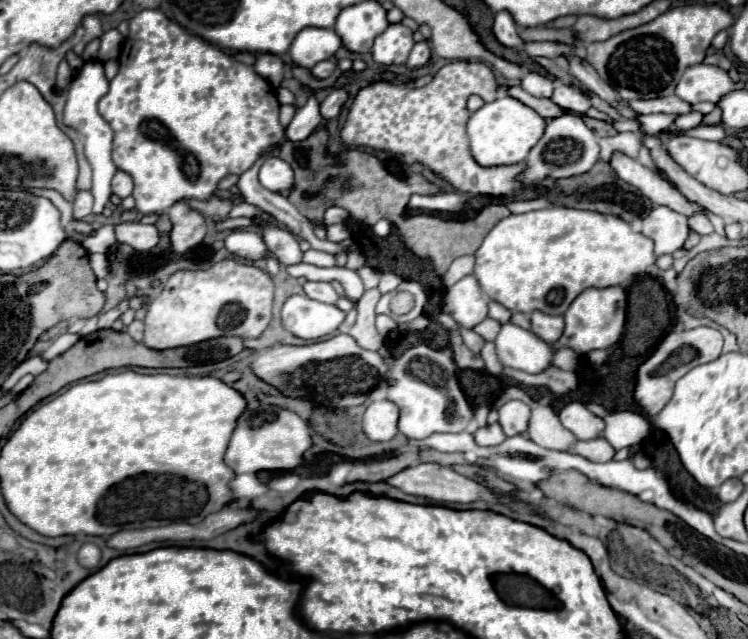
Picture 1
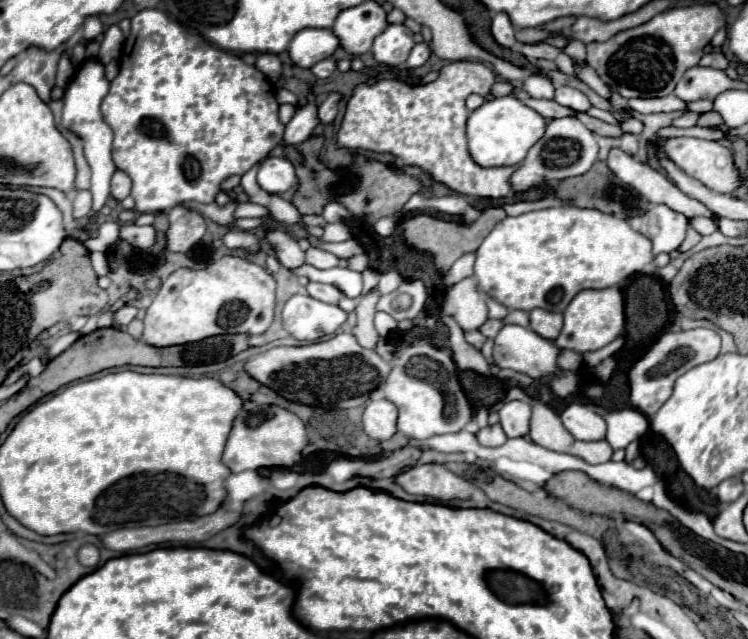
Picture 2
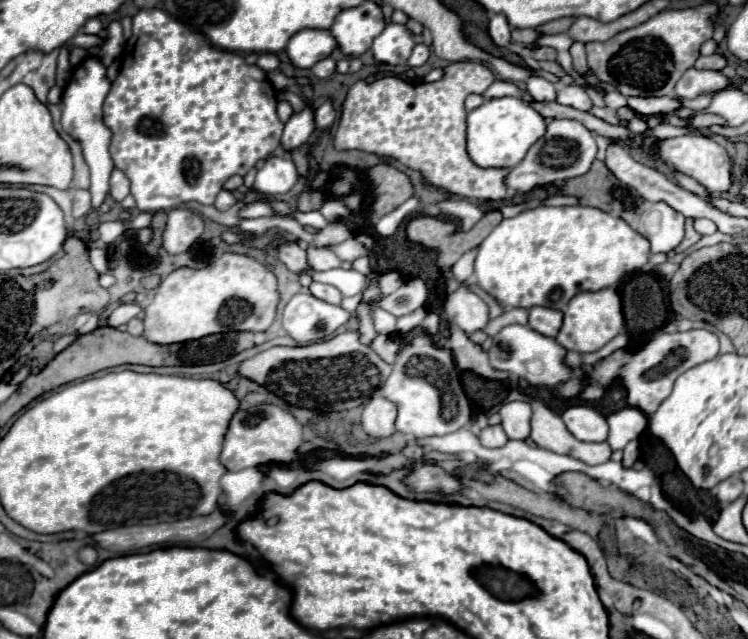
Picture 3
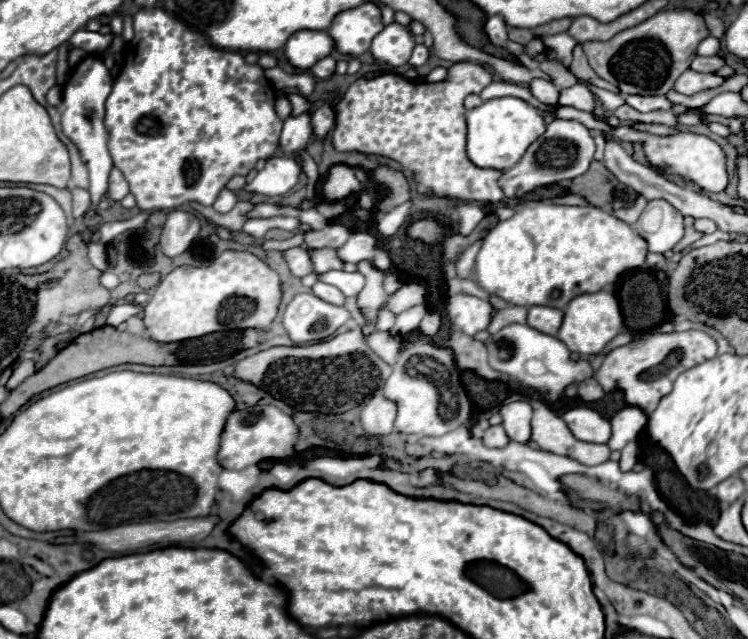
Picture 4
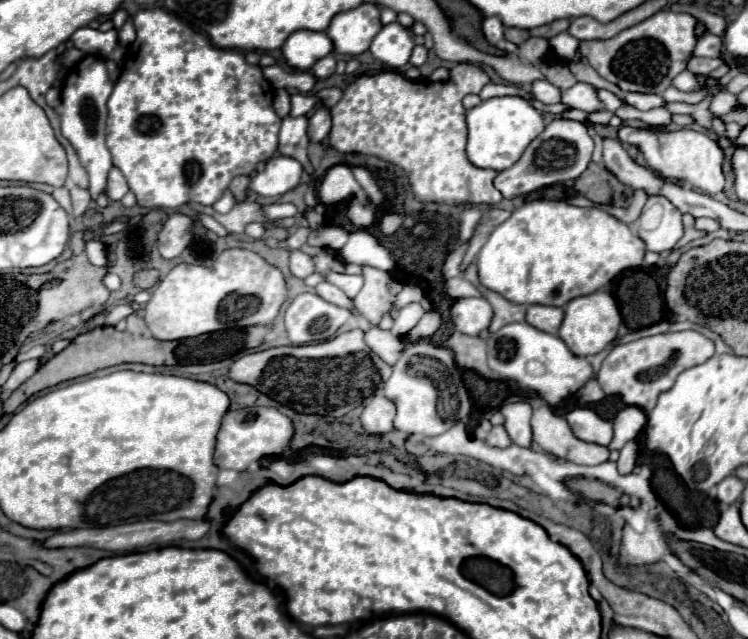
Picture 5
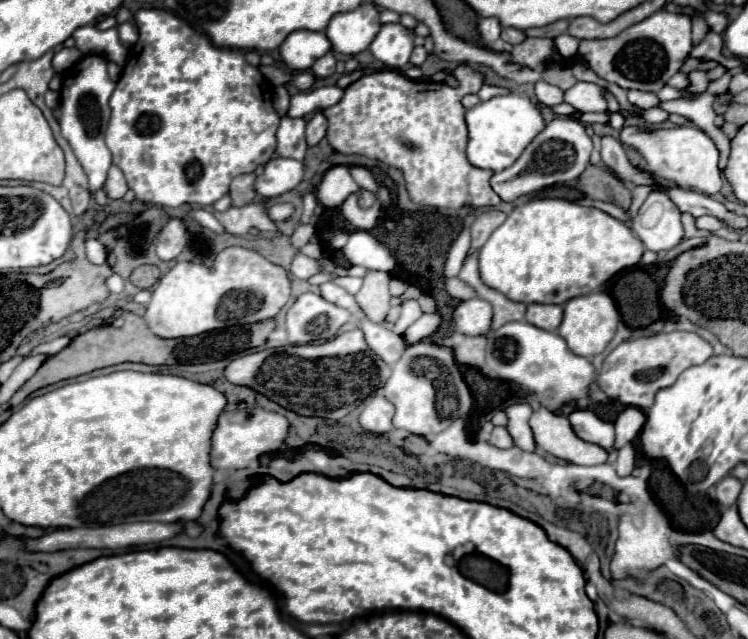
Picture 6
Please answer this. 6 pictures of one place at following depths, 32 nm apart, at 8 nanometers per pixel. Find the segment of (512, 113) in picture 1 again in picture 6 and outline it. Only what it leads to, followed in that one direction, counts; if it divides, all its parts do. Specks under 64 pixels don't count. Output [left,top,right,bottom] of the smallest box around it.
[466,94,544,172]

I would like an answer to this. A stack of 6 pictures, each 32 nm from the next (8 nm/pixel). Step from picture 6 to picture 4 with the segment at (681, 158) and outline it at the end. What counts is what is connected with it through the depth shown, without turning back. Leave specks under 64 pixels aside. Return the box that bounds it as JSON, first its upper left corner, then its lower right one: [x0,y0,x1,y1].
[542,106,728,194]

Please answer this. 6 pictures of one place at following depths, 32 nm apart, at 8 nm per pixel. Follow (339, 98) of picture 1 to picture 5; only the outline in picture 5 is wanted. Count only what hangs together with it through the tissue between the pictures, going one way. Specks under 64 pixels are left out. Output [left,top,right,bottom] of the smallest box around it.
[308,106,332,142]

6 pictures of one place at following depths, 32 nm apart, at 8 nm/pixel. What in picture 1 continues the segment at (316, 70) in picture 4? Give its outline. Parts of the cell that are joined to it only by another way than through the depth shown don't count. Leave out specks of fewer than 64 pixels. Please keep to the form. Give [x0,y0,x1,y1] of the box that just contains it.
[310,58,336,78]

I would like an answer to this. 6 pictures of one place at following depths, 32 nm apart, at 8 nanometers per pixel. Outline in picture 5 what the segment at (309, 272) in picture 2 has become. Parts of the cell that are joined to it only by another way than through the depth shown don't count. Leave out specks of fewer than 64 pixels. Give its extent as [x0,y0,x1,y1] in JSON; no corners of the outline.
[326,272,364,298]

